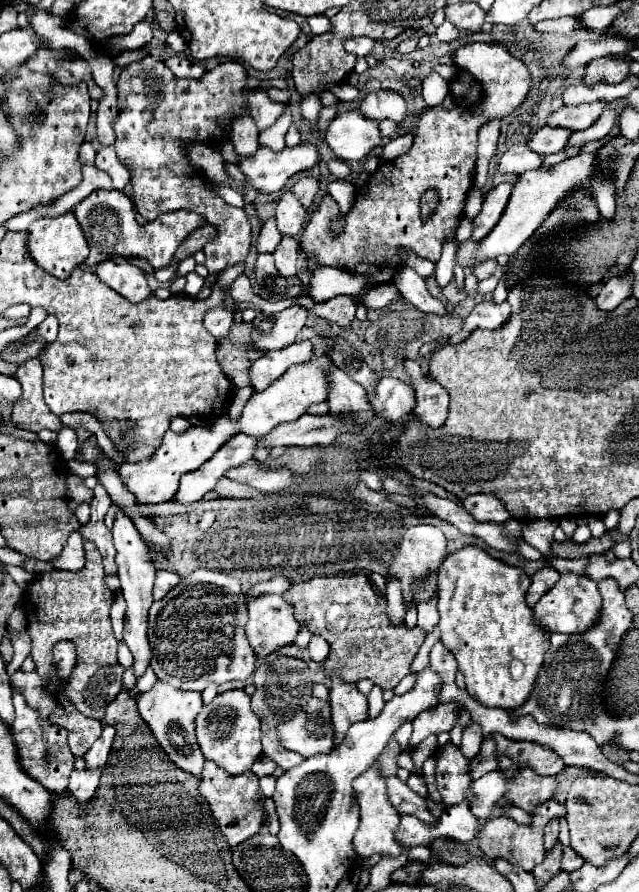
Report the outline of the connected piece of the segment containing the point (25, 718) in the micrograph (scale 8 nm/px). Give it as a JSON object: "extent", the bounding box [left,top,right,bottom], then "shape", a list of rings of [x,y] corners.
{"extent":[11,687,75,793],"shape":[[[11,687],[11,689],[13,689],[15,713],[17,713],[17,719],[13,723],[13,737],[15,737],[15,745],[17,745],[19,761],[21,761],[23,769],[35,781],[39,781],[49,793],[65,793],[67,783],[69,783],[69,775],[75,769],[73,767],[75,755],[69,751],[69,745],[67,745],[67,731],[61,729],[59,725],[51,725],[41,715],[37,715],[25,703],[25,697],[21,695],[21,691],[17,687]]]}

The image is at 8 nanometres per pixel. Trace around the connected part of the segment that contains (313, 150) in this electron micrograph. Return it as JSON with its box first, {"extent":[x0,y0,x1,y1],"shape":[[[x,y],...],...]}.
{"extent":[239,143,317,193],"shape":[[[301,143],[295,147],[285,147],[277,153],[267,147],[259,147],[253,157],[241,159],[239,167],[247,177],[247,185],[261,193],[275,193],[285,187],[289,177],[299,171],[307,171],[317,163],[317,147],[311,143]]]}

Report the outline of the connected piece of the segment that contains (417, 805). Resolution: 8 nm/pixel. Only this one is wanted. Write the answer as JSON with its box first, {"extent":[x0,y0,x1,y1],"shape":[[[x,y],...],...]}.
{"extent":[387,777,437,825],"shape":[[[387,777],[387,789],[389,789],[389,799],[391,799],[393,807],[401,815],[415,815],[419,821],[423,821],[427,825],[437,823],[437,817],[433,817],[427,807],[427,799],[417,795],[403,781],[399,781],[397,777]]]}

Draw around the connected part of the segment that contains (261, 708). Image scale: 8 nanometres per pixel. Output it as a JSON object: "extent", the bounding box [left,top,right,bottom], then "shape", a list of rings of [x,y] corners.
{"extent":[251,657,311,771],"shape":[[[269,657],[269,661],[261,661],[255,675],[251,677],[251,683],[255,685],[255,695],[251,697],[251,709],[261,719],[261,731],[263,731],[263,753],[273,759],[283,771],[289,771],[295,765],[301,765],[305,758],[297,753],[287,751],[277,741],[277,725],[281,721],[289,721],[293,713],[301,705],[305,705],[311,699],[311,671],[305,661],[293,659],[293,657]]]}

